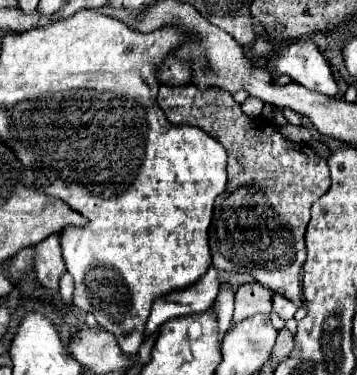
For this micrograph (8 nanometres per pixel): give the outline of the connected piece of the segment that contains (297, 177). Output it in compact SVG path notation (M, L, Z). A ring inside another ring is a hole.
M162 84L158 92L158 104L172 124L198 126L200 130L216 138L228 152L228 184L224 194L216 198L214 218L208 230L212 266L222 272L252 274L262 286L268 286L274 292L288 298L290 302L294 302L296 306L302 306L304 298L302 298L300 270L306 260L304 234L310 222L310 206L314 204L314 200L324 196L324 192L328 192L330 188L330 172L326 160L314 154L314 150L310 150L306 144L294 144L286 140L278 130L256 132L254 120L242 112L240 104L226 90L208 88L202 92L194 84L186 84L186 86ZM250 188L256 188L262 196L248 196Z

